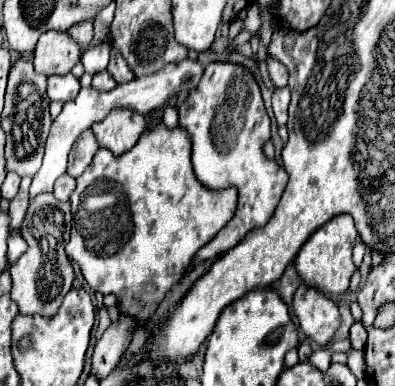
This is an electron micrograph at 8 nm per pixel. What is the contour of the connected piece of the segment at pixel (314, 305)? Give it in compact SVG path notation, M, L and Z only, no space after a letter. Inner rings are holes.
M302 284L294 294L294 312L304 334L320 346L326 346L334 338L342 322L338 306L324 292L306 284Z

